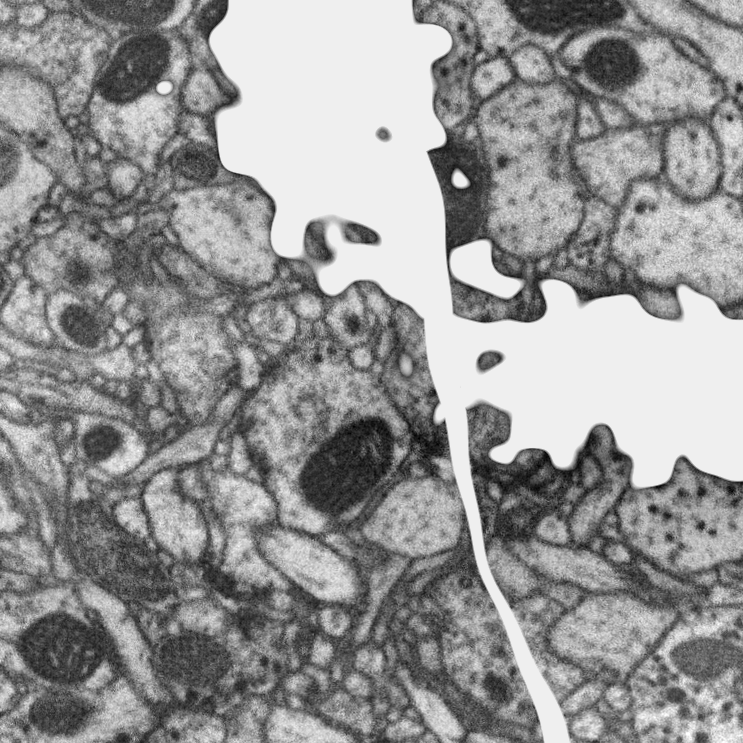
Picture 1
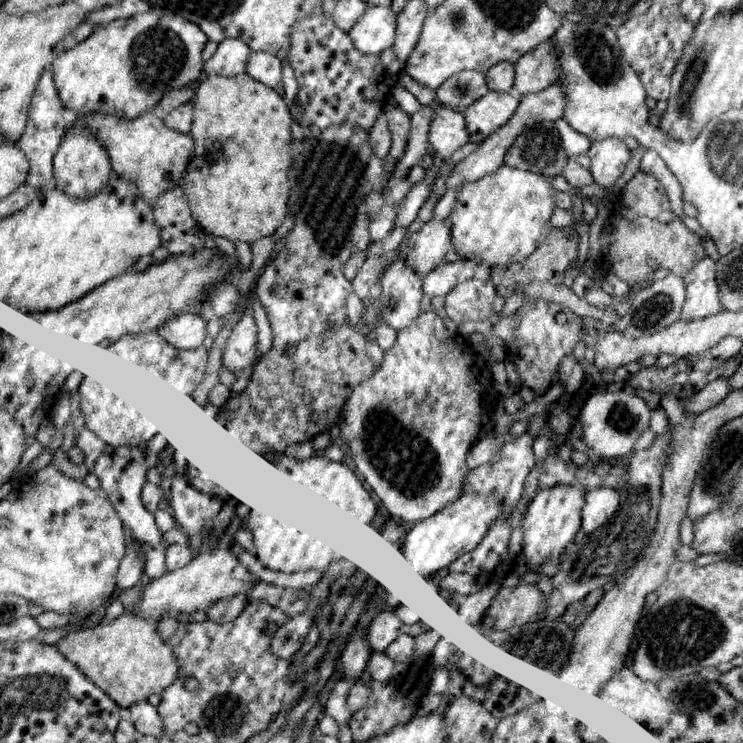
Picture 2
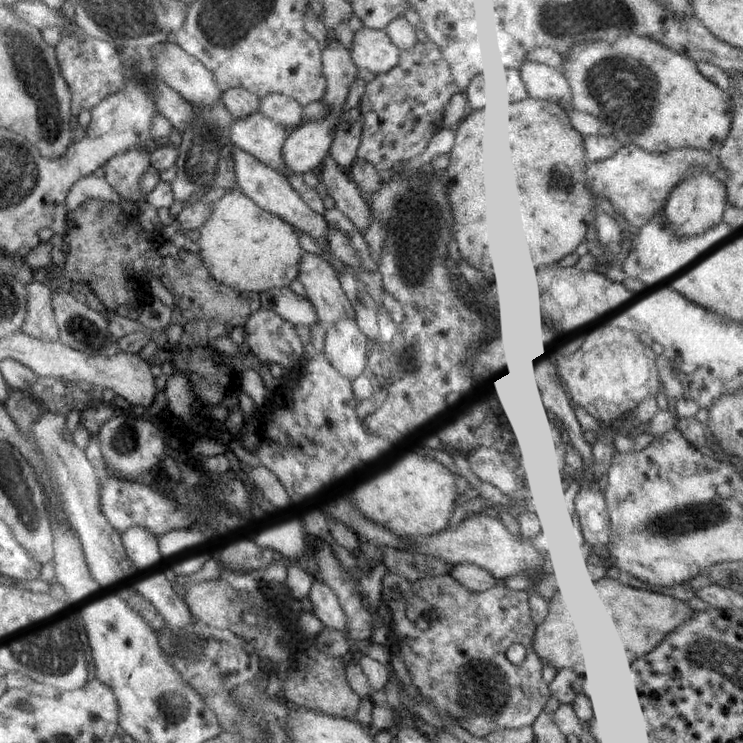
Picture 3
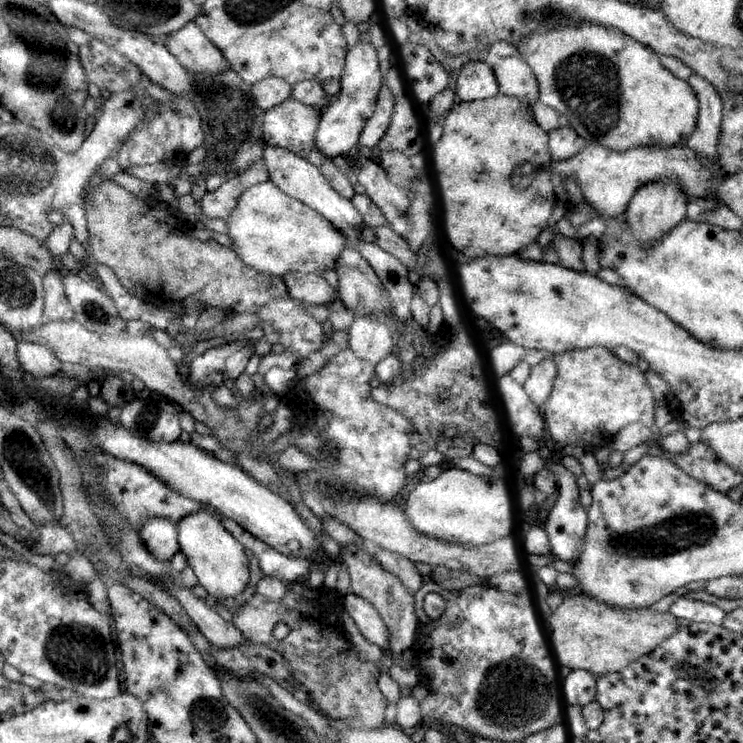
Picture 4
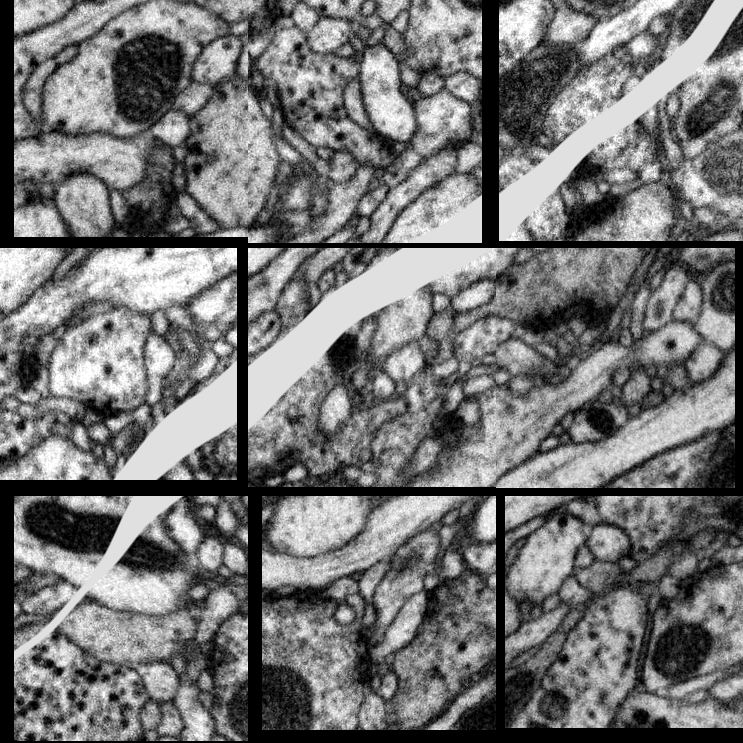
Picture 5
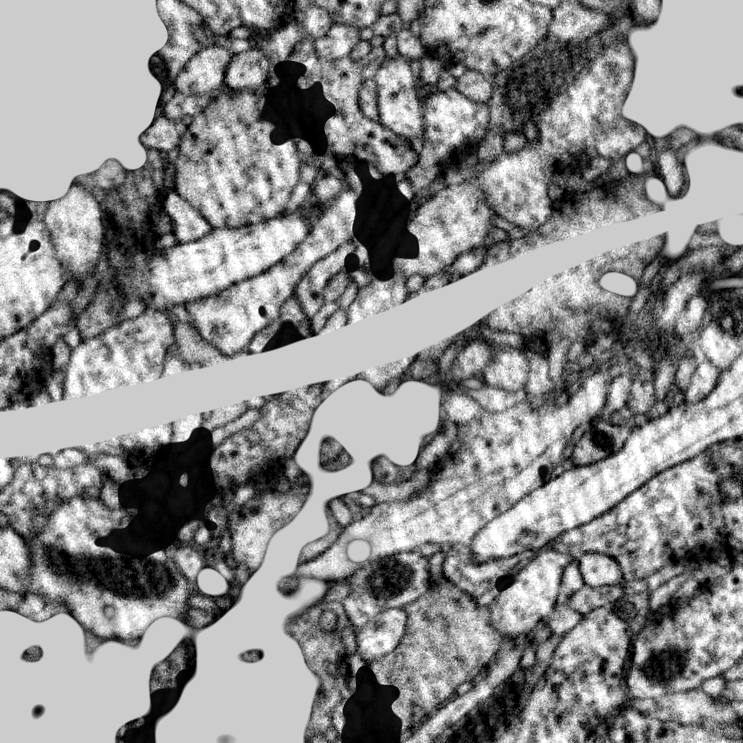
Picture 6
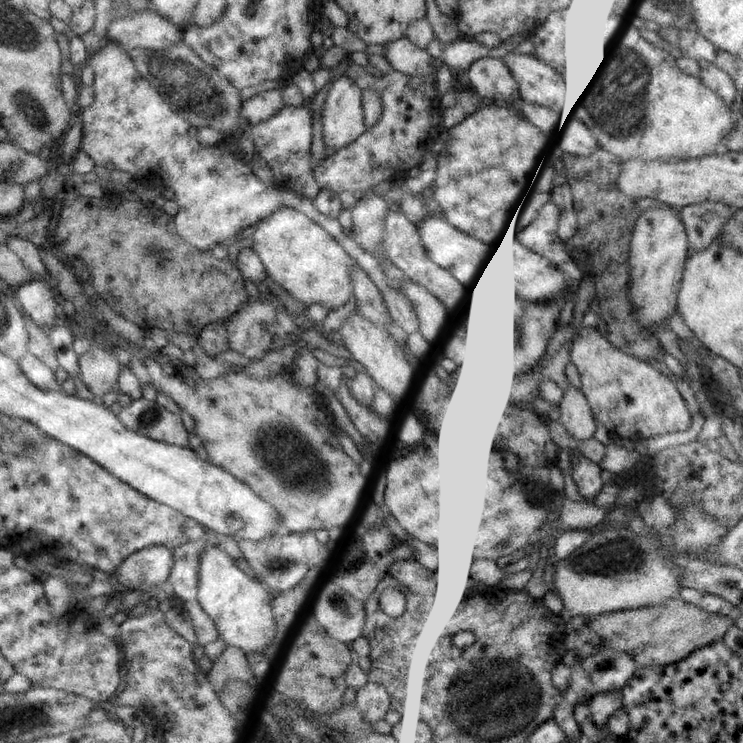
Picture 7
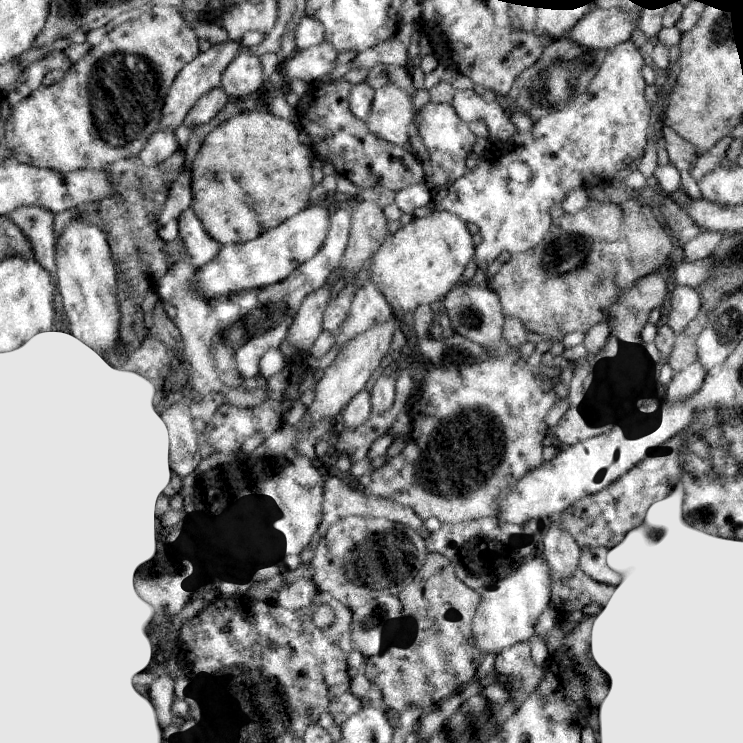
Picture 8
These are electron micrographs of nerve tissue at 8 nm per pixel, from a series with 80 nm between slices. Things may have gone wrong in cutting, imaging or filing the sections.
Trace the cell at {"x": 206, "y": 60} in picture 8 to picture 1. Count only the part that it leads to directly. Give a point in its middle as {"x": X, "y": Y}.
{"x": 533, "y": 65}

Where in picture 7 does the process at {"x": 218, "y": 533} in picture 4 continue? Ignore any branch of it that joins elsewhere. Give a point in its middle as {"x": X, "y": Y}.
{"x": 242, "y": 608}

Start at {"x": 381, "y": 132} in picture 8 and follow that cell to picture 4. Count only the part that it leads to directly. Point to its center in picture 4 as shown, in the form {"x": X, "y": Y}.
{"x": 344, "y": 121}

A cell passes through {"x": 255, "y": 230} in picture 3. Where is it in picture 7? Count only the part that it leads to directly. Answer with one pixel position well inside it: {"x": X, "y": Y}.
{"x": 301, "y": 256}

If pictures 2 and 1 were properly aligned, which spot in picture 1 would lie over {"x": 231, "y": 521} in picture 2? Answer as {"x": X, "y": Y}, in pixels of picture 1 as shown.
{"x": 503, "y": 499}

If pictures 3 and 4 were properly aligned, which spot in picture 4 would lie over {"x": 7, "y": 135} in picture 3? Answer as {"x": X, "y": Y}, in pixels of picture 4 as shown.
{"x": 24, "y": 126}

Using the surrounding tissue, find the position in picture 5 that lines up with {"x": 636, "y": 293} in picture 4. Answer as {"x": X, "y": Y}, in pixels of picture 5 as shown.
{"x": 69, "y": 259}

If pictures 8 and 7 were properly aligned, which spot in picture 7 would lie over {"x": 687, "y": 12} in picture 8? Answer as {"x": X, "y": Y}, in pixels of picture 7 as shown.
{"x": 48, "y": 11}

